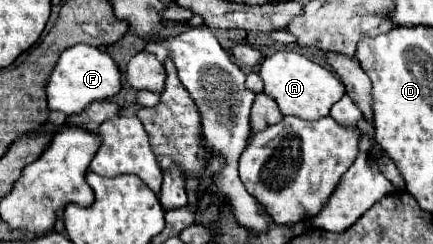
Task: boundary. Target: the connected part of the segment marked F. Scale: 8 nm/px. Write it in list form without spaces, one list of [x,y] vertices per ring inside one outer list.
[[[76,44],[72,48],[68,48],[66,52],[62,52],[54,72],[50,74],[48,88],[46,88],[48,106],[50,106],[50,110],[58,110],[58,112],[64,112],[68,116],[78,114],[90,102],[116,96],[122,90],[120,78],[122,78],[120,68],[108,52],[94,48],[94,46],[88,46],[88,44]]]

